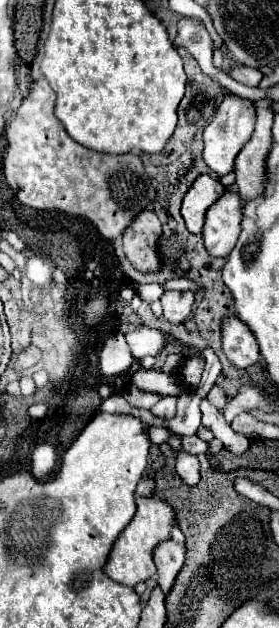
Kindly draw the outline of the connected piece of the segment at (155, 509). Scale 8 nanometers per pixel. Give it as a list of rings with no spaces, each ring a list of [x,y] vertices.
[[[136,495],[136,505],[138,505],[136,515],[130,521],[130,525],[116,539],[116,543],[112,547],[112,553],[110,553],[110,559],[106,563],[106,569],[104,569],[106,575],[110,575],[110,579],[114,579],[116,583],[128,585],[128,587],[134,587],[136,583],[146,581],[146,579],[156,575],[156,565],[152,561],[154,547],[158,543],[170,539],[172,525],[178,525],[174,509],[166,501],[162,501],[162,499]]]

